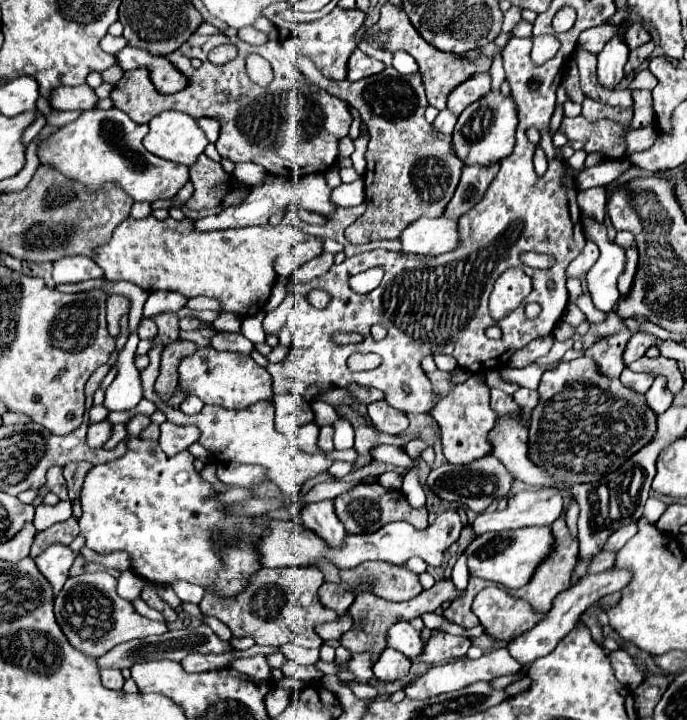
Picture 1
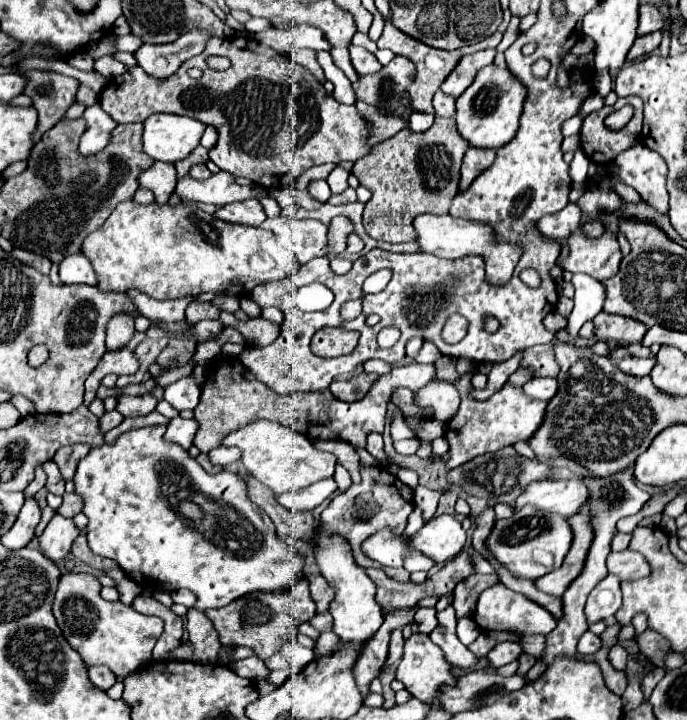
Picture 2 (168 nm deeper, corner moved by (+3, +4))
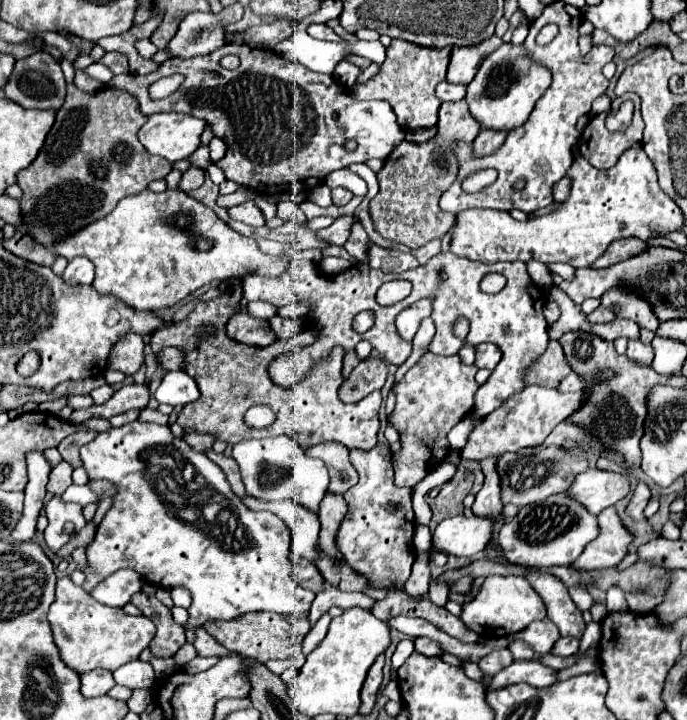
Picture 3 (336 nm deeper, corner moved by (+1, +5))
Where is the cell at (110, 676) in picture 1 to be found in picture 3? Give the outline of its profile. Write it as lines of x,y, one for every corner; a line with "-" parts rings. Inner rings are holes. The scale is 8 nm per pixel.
94,669
94,671
88,671
82,675
84,697
106,695
114,685
116,685
116,681
108,669

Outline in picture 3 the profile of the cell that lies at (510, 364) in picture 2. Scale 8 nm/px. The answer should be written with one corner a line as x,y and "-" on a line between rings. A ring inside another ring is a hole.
428,353
404,375
398,385
394,385
396,409
390,417
390,425
398,429
402,443
402,449
394,455
395,485
414,487
444,459
444,455
448,455
450,445
446,435
472,409
474,393
480,387
474,381
476,371
476,365
464,365
458,355
440,357

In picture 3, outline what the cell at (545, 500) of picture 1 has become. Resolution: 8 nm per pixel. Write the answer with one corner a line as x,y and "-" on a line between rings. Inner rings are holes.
588,469
572,481
572,487
568,487
564,495
578,501
588,513
598,515
602,509
626,497
628,491
630,491
628,475
602,469

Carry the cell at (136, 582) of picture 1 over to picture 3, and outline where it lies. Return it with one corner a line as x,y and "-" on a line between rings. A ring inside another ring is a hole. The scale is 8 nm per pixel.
120,569
120,573
114,573
106,577
102,583
98,583
92,589
92,597
104,605
122,607
130,601
134,593
142,589
142,583
144,581
140,581
136,573
132,573
130,569

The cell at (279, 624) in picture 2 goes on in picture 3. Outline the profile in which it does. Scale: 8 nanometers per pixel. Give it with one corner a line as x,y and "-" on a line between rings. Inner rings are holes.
252,611
244,613
232,621
206,621
204,629
228,651
242,653
244,657
252,657
260,663
268,659
290,659
302,651
302,635
296,635
286,621
284,615
268,613
268,611

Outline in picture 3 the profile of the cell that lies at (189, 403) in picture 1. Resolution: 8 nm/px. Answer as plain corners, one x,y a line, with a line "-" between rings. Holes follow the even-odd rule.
170,371
162,379
162,383
156,389
154,397
156,397
158,403
168,403
172,407
176,407
176,405
184,407
184,405
196,401
200,397
200,391
198,391
196,381
188,373
184,373
184,371

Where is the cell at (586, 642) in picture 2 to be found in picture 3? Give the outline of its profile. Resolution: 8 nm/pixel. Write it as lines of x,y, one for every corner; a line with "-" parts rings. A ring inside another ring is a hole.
560,637
560,639
554,643
552,653
554,653
554,655
568,657
568,655
574,655
578,649
580,649
580,639
576,639
576,637

